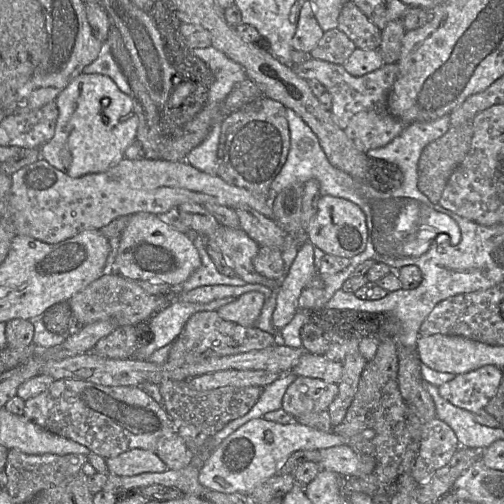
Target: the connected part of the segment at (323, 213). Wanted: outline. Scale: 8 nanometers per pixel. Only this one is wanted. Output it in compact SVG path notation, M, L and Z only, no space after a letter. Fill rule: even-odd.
M321 196L317 212L307 227L307 240L325 254L352 258L366 248L368 228L362 209L355 203L339 197Z

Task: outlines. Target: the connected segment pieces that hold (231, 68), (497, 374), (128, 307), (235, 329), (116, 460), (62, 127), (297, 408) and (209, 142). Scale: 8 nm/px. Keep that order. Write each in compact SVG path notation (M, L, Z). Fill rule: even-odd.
M214 47L192 49L192 51L213 72L214 82L208 95L208 106L211 108L216 108L218 103L221 105L232 89L248 78L241 65Z
M486 365L476 370L455 375L455 377L438 387L439 394L451 404L471 413L483 409L495 396L503 378L503 369L495 365Z
M117 273L103 274L69 300L71 315L84 326L98 321L110 321L117 327L147 321L154 314L167 308L171 301L165 295L151 295L145 292L137 281Z
M201 311L186 322L177 339L171 344L167 362L172 366L194 363L208 356L227 356L261 350L277 344L278 335L267 333L257 326L244 327L222 319L217 311Z
M131 449L106 459L108 471L118 476L136 476L142 473L160 473L168 469L156 452Z
M81 73L55 99L58 118L54 136L39 150L41 158L72 178L105 172L124 158L126 148L136 139L139 123L133 97L123 93L108 76Z
M298 376L285 391L281 408L293 417L328 410L338 389L337 383Z
M215 123L207 137L188 153L184 161L201 172L216 175L220 129L220 123Z

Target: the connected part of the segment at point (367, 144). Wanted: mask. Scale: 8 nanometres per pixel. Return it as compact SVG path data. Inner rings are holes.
M311 58L302 64L292 64L293 71L305 80L317 80L331 95L331 113L337 125L343 129L353 144L362 152L380 148L390 143L406 127L388 110L388 94L398 75L396 63L384 64L381 68L363 76L349 74L343 65Z

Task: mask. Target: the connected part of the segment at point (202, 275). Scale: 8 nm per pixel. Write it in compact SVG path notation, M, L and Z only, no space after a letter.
M195 236L193 243L199 252L201 264L186 281L180 284L180 292L187 292L201 286L242 286L246 284L246 282L237 275L226 276L217 270L212 258L206 250L206 241L204 236Z

